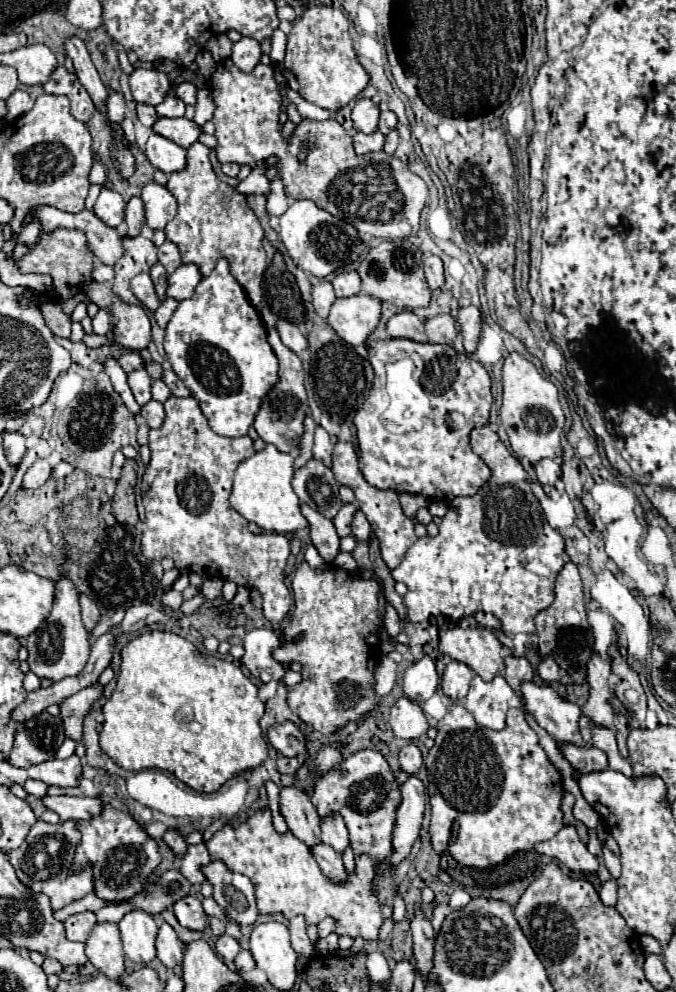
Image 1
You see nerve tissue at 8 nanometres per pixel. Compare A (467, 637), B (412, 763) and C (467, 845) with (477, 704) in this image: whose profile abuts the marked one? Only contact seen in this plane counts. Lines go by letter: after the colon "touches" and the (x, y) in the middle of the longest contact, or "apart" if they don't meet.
A: touches (487, 680)
B: apart
C: touches (487, 727)

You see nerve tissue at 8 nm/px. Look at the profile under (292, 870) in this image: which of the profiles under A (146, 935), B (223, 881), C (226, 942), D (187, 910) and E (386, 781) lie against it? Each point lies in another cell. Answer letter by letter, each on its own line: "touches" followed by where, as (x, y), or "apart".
A: apart
B: touches (243, 875)
C: apart
D: apart
E: touches (369, 857)

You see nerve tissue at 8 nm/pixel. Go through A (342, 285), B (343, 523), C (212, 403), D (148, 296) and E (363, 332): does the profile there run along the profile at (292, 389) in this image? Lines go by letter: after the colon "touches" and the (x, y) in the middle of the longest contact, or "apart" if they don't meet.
A: apart
B: apart
C: touches (278, 373)
D: apart
E: apart

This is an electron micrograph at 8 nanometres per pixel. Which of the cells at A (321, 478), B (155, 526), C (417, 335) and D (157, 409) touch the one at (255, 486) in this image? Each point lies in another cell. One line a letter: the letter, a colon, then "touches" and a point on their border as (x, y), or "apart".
A: touches (293, 488)
B: touches (231, 490)
C: apart
D: apart

